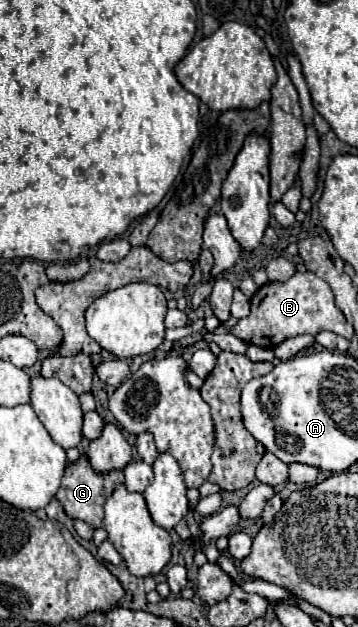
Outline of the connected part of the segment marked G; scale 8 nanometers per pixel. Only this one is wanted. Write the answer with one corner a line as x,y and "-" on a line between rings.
85,457
85,459
79,459
75,465
65,469
63,483
61,483
61,489
57,493
57,499
71,519
81,519
81,521
89,523
93,529
99,529
103,525
103,505
105,505
107,497
115,491
115,487
119,487
121,483
123,483
123,471
121,469
99,475
91,469
91,465

